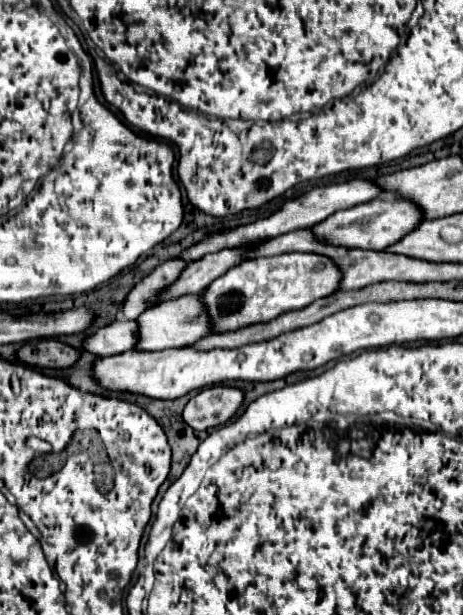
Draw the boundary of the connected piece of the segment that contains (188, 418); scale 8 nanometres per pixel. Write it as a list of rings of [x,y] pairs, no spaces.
[[[212,386],[198,392],[186,404],[182,418],[194,430],[206,430],[226,424],[242,404],[242,392],[228,386]]]

